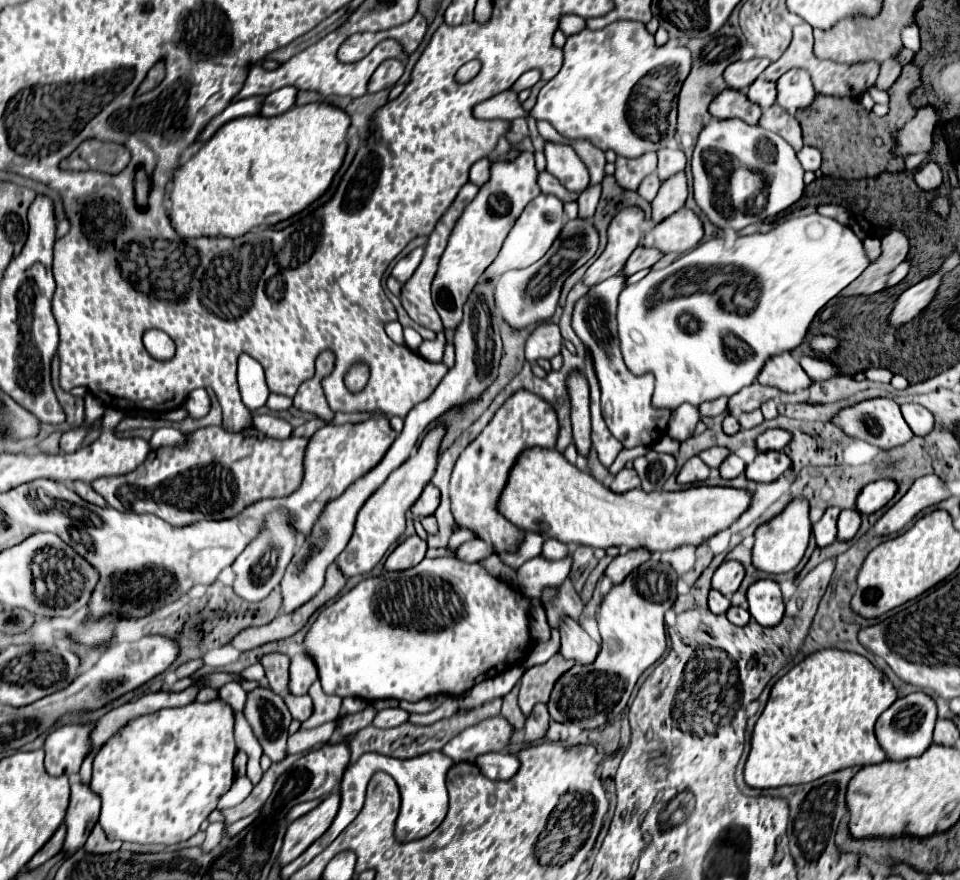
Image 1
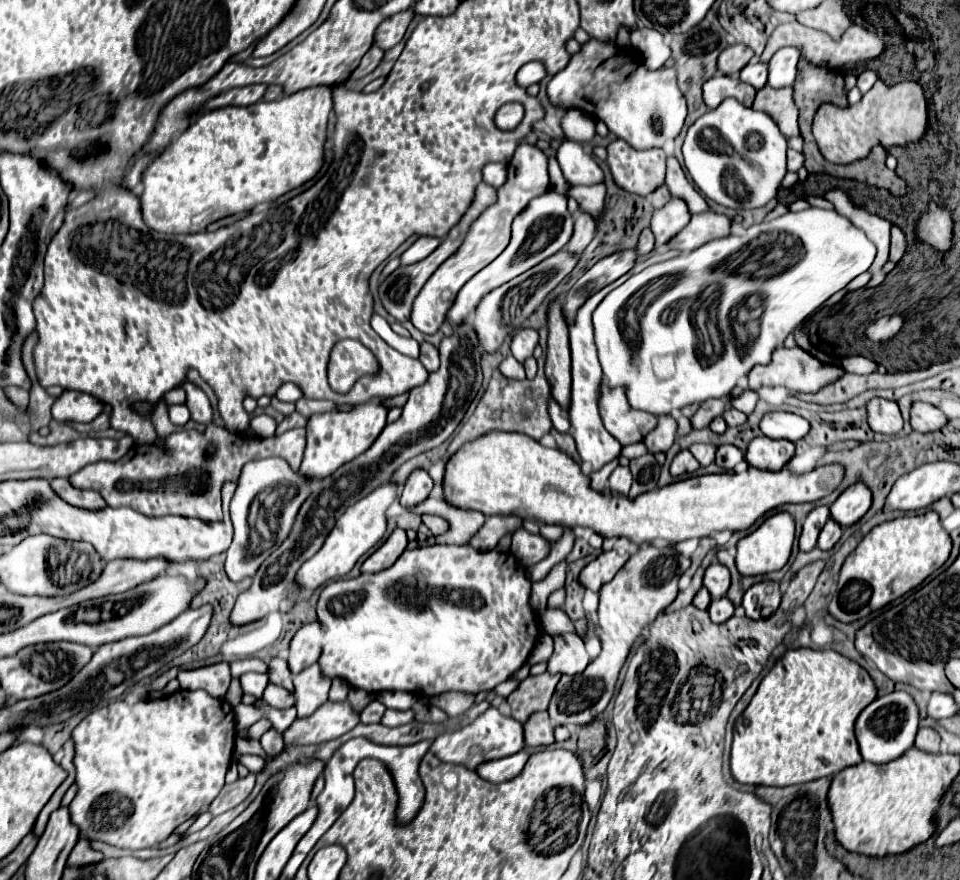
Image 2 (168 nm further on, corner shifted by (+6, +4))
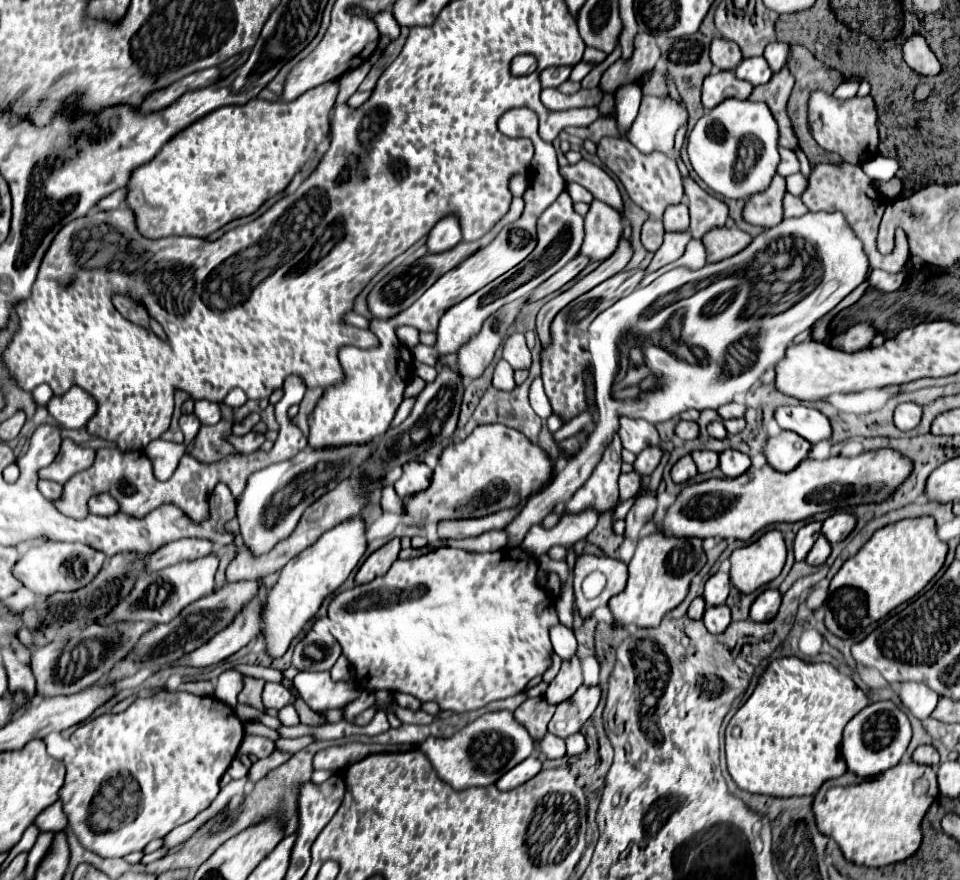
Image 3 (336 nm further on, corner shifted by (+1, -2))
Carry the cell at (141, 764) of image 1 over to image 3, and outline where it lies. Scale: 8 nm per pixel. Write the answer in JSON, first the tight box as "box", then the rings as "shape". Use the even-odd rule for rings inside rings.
{"box":[60,692,244,858],"shape":[[[158,692],[156,696],[138,698],[128,710],[124,710],[120,714],[106,712],[94,720],[88,720],[70,736],[70,744],[74,746],[74,754],[64,756],[66,784],[64,784],[64,790],[60,792],[60,800],[64,802],[64,812],[68,816],[68,830],[72,830],[78,836],[78,840],[84,848],[88,848],[104,858],[124,858],[132,852],[142,852],[148,842],[164,838],[176,826],[186,824],[188,820],[192,820],[196,814],[200,814],[202,810],[206,810],[214,802],[214,798],[220,792],[220,778],[224,776],[224,772],[232,764],[242,740],[244,740],[244,724],[228,704],[220,702],[214,696],[194,696],[188,692]]]}

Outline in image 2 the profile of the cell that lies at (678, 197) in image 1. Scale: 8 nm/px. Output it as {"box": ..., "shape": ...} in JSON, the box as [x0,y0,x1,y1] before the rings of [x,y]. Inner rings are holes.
{"box":[651,198,689,248],"shape":[[[671,198],[667,206],[661,210],[655,210],[653,220],[651,220],[651,230],[655,234],[657,248],[667,246],[667,240],[671,240],[677,232],[681,232],[689,224],[689,210],[687,204],[679,198]]]}

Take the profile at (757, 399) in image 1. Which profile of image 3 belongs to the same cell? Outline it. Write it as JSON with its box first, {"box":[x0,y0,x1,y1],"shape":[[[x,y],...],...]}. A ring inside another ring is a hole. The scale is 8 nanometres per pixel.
{"box":[676,422,700,440],"shape":[[[680,422],[676,426],[676,436],[682,440],[696,440],[700,436],[700,426],[698,422]]]}

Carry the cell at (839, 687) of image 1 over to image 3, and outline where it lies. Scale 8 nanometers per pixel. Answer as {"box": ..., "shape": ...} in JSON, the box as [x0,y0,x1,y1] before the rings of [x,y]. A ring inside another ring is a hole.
{"box":[726,656,868,798],"shape":[[[796,656],[772,660],[758,680],[754,694],[734,714],[726,728],[726,762],[732,780],[740,790],[768,796],[788,798],[816,794],[826,780],[848,772],[846,762],[840,758],[842,734],[846,724],[868,704],[868,696],[848,674],[842,674],[834,664],[810,664]]]}

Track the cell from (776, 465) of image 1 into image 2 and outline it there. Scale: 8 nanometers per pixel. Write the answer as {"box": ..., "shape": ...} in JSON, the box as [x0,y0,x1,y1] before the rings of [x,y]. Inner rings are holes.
{"box":[747,436,795,470],"shape":[[[757,436],[747,448],[747,462],[761,470],[779,470],[795,454],[795,444],[789,440],[771,440],[767,436]]]}

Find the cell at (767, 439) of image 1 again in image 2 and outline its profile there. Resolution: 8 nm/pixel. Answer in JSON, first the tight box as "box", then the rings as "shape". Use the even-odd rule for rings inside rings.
{"box":[761,412,809,442],"shape":[[[767,412],[761,420],[761,432],[769,438],[785,438],[797,442],[809,432],[809,422],[793,412]]]}

